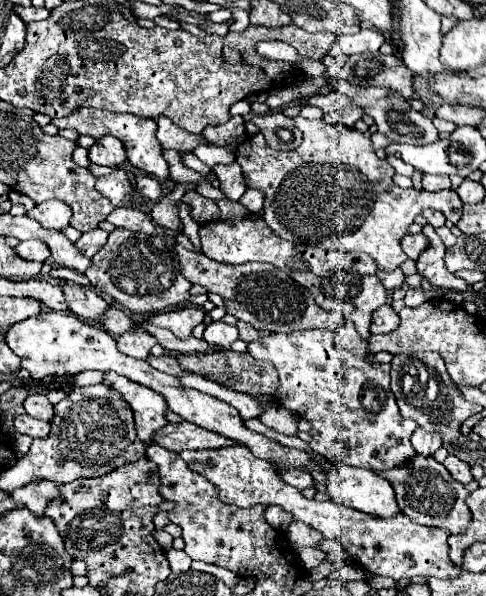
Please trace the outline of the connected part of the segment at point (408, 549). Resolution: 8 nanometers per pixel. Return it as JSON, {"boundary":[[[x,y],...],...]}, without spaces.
{"boundary":[[[223,446],[217,450],[195,450],[179,454],[191,470],[205,476],[211,484],[217,486],[219,498],[227,504],[235,504],[239,508],[251,508],[255,504],[277,504],[283,510],[293,514],[293,520],[301,520],[311,528],[319,530],[325,538],[339,540],[345,550],[353,556],[357,564],[367,568],[377,576],[399,580],[409,580],[413,576],[439,576],[439,578],[455,578],[459,568],[455,568],[447,556],[447,536],[449,532],[443,528],[427,528],[415,524],[411,518],[399,514],[393,518],[375,518],[365,512],[355,512],[353,508],[343,508],[333,500],[317,502],[307,500],[297,488],[285,484],[281,476],[261,458],[255,458],[243,446]]]}

